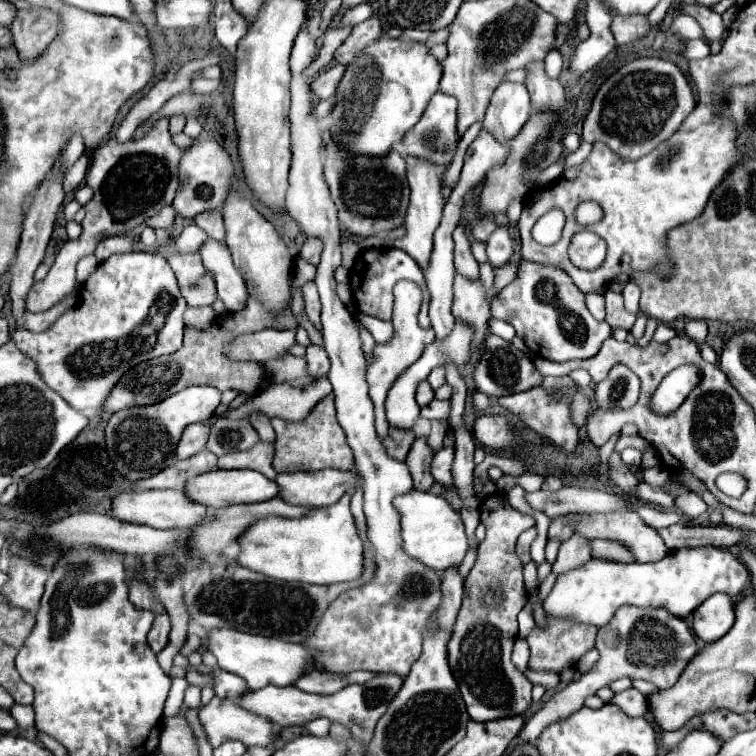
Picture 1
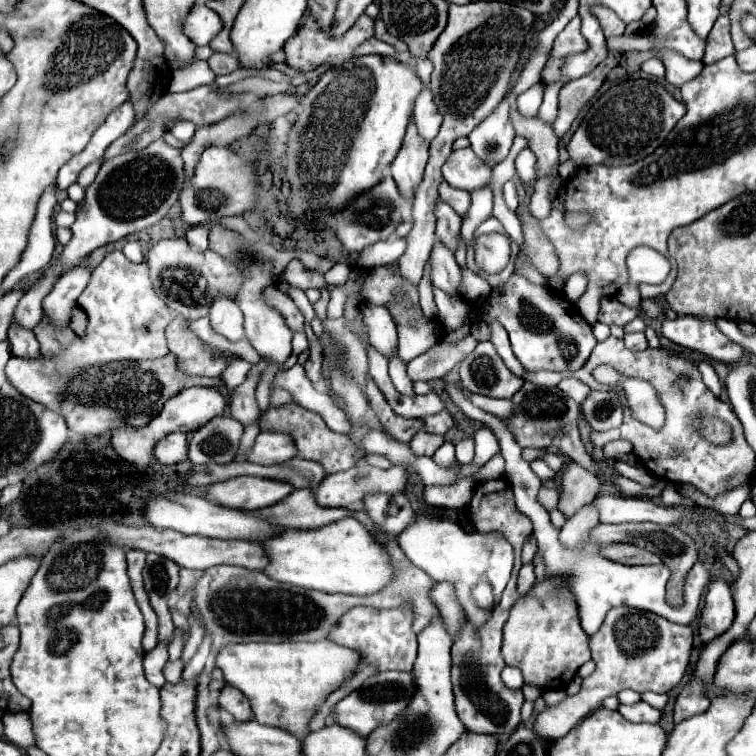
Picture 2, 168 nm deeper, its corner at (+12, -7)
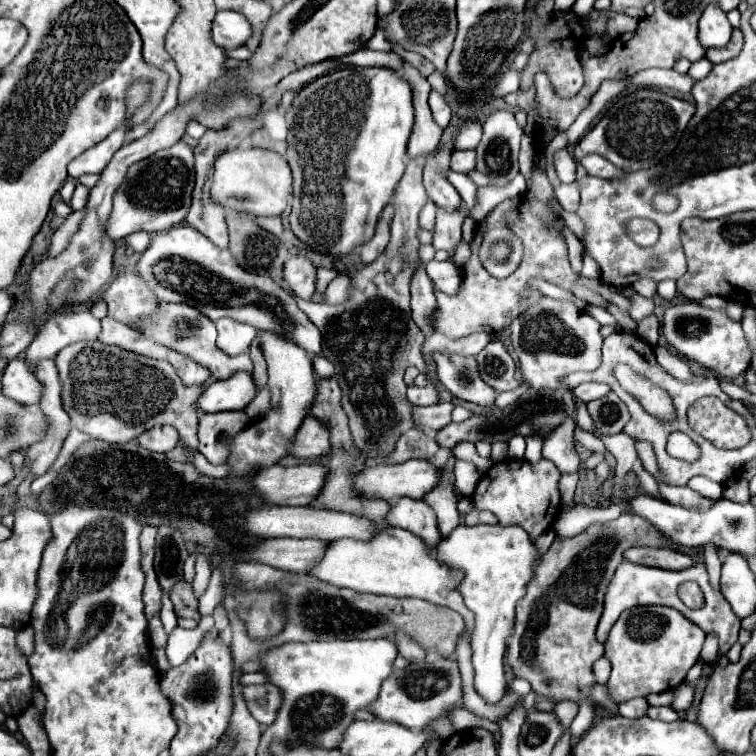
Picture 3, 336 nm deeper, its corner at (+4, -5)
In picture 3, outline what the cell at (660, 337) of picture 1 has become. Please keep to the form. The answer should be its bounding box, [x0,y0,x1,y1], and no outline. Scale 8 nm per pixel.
[636,314,660,346]

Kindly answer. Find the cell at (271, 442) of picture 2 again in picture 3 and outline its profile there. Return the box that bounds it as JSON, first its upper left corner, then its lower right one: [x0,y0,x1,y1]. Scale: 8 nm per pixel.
[290,416,330,460]

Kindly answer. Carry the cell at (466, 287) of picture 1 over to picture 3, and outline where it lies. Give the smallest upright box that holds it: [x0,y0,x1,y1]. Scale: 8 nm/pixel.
[434,208,468,260]

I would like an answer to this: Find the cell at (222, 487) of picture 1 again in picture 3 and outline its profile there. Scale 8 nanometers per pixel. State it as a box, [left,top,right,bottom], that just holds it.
[254,462,326,506]

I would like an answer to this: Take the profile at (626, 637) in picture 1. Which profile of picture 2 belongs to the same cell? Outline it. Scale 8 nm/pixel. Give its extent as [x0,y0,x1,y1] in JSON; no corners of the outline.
[532,606,694,742]

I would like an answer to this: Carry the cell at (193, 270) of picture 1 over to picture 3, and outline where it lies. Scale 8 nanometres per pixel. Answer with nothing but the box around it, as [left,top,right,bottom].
[136,226,322,356]

